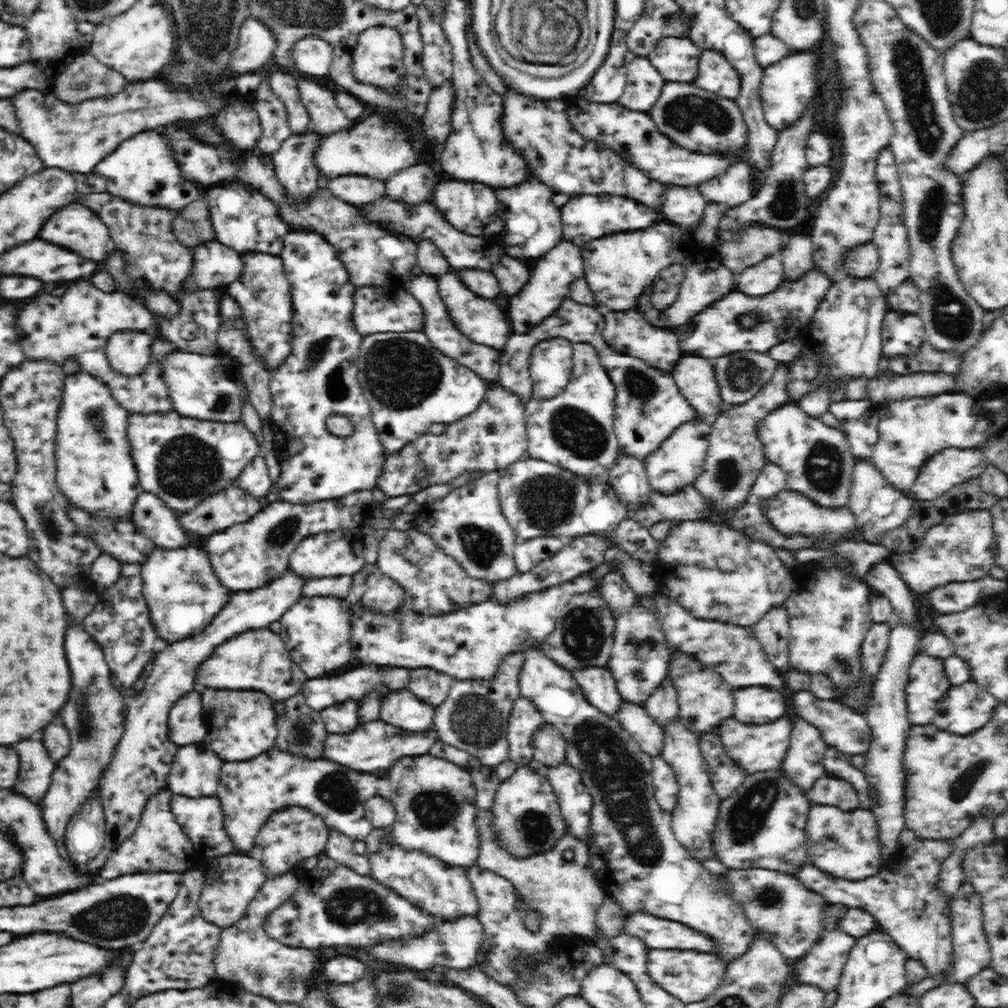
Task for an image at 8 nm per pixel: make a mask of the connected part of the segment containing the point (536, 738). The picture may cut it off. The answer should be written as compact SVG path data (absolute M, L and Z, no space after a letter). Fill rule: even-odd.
M544 723L532 737L533 759L538 760L543 768L558 766L566 758L566 743L554 725Z

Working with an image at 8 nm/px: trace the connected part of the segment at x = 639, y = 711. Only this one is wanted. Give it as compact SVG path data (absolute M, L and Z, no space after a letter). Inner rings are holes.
M620 702L620 711L616 719L626 732L639 743L639 747L652 758L661 756L665 746L665 734L662 727L656 725L645 708L635 702Z

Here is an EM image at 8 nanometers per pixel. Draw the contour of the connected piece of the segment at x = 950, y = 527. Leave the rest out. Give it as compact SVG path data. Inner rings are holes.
M988 509L970 510L943 518L940 524L928 529L924 540L913 551L886 558L896 571L900 571L904 582L921 600L920 594L928 595L936 586L950 582L968 582L980 580L989 575L996 560L990 553L990 545L995 541L992 517Z

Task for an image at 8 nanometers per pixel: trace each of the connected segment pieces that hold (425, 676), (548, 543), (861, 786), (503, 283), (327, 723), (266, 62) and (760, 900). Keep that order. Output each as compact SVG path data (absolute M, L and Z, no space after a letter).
M424 667L411 669L407 688L433 708L438 708L448 696L454 679L442 671Z
M538 536L515 545L514 558L518 573L526 573L535 568L540 562L554 556L573 538L554 538L553 536Z
M828 746L824 754L824 775L838 777L846 781L846 783L850 783L858 792L859 808L869 810L873 802L871 802L870 794L868 793L868 781L860 768L855 768L854 765L849 763L847 759L849 757L850 755L836 750L833 746Z
M506 256L502 261L498 261L490 271L492 274L496 274L501 290L511 297L520 292L529 281L531 267L528 263L527 265L522 263L520 259Z
M354 700L336 703L320 711L324 727L329 734L348 734L350 730L354 730L360 724L360 704Z
M248 17L240 28L239 37L231 56L232 72L239 75L271 68L275 56L276 31L262 19Z
M734 870L725 874L727 890L744 904L744 915L748 912L748 921L754 930L768 930L772 943L786 958L793 961L803 957L814 948L820 938L824 938L824 914L828 914L830 902L825 902L818 890L808 890L799 878L775 870Z

